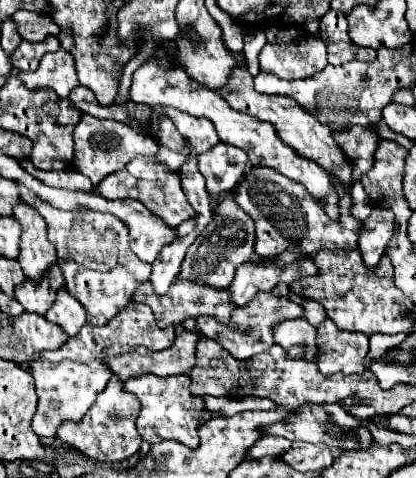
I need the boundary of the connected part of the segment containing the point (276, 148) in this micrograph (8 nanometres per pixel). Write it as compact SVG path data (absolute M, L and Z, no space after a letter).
M172 40L164 42L162 50L156 52L156 58L148 60L148 64L140 66L134 72L130 100L136 104L148 104L148 106L172 106L172 108L178 108L182 112L188 112L190 116L204 116L204 118L212 120L216 126L216 132L224 144L232 144L232 146L242 148L250 156L250 162L254 166L270 166L276 172L284 174L286 178L304 184L308 194L312 194L312 198L322 204L328 218L338 220L340 218L338 192L336 192L336 186L332 184L332 178L328 176L328 172L324 172L324 168L320 168L316 162L292 152L292 148L288 148L288 144L284 144L276 136L272 124L264 124L262 120L256 120L256 118L242 114L242 112L234 112L228 106L228 102L224 98L220 98L218 92L212 92L212 90L196 84L194 80L190 80L188 74L184 70L180 70L180 66L170 66L168 56L172 52L172 46L174 46Z

